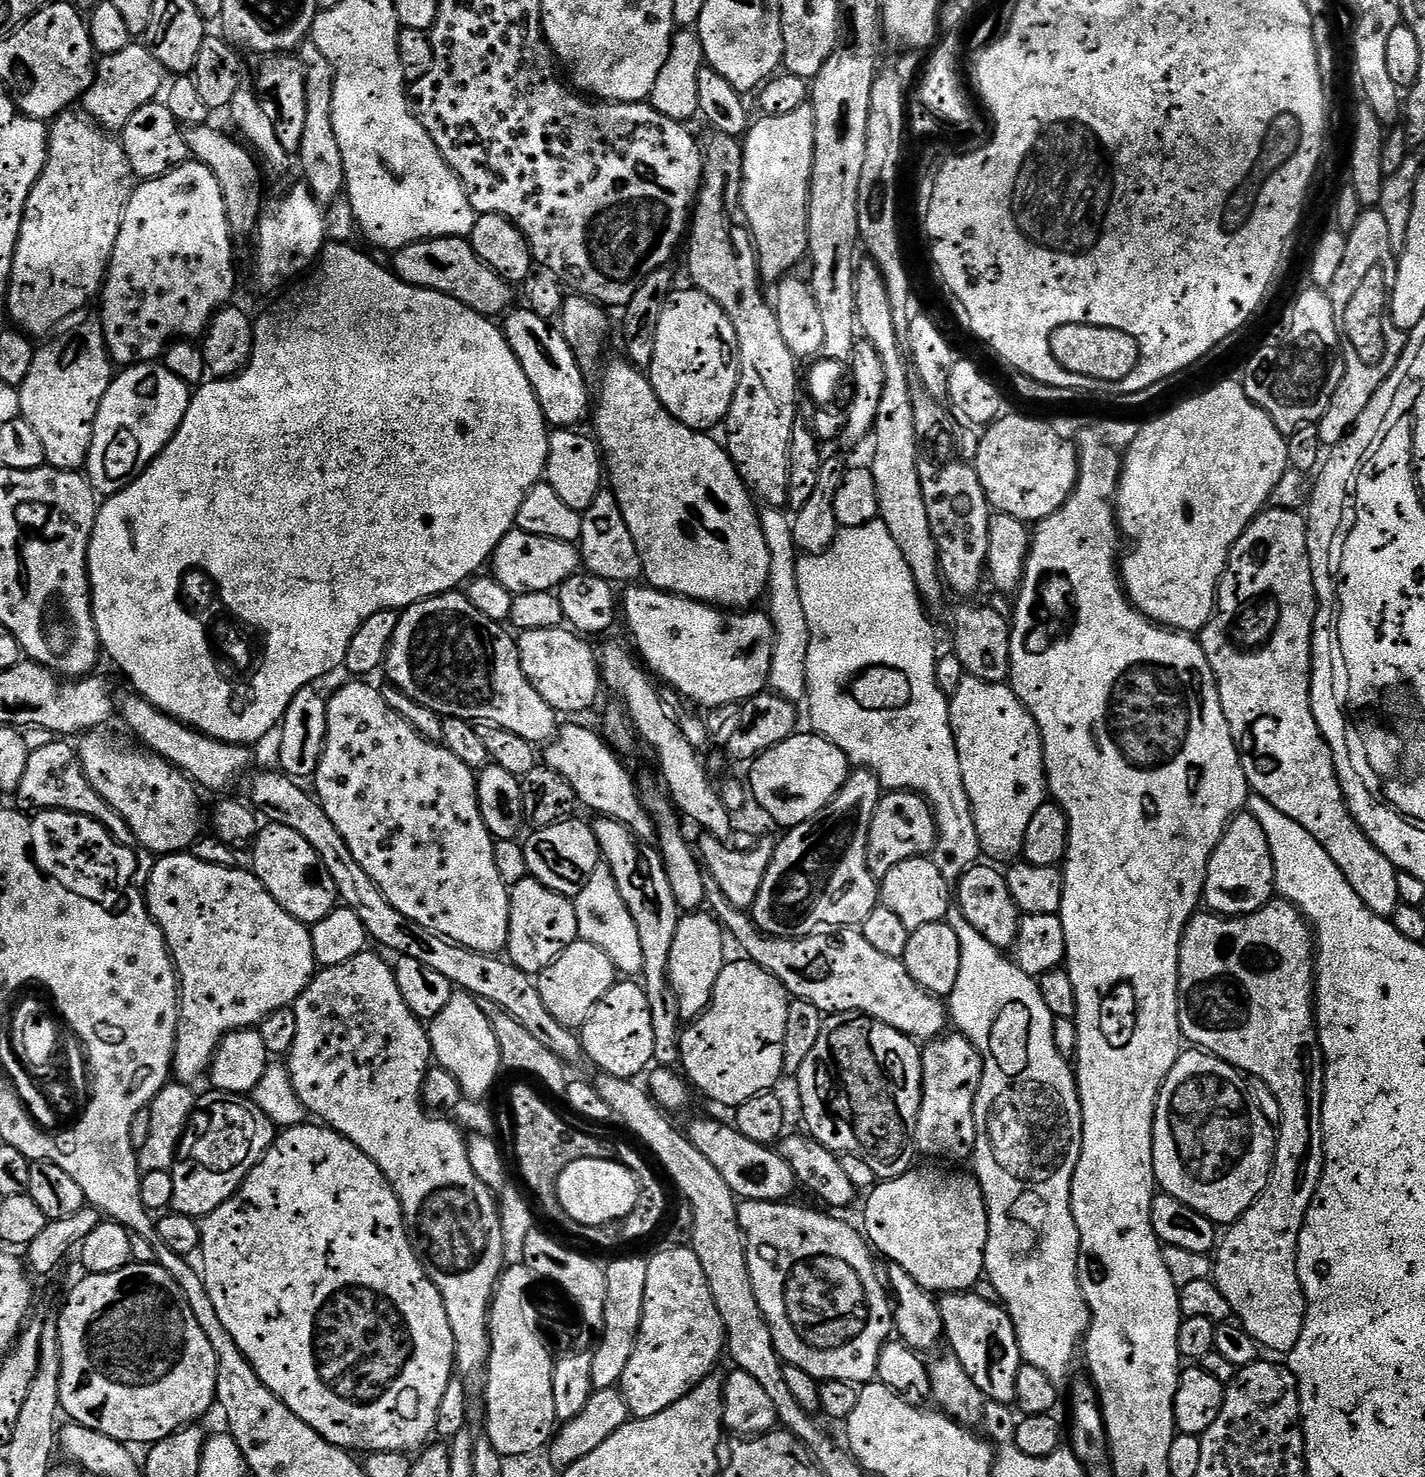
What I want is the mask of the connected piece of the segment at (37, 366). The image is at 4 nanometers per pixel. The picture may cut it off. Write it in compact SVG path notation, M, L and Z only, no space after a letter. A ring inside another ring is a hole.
M88 314L73 315L70 322L37 347L30 374L19 386L20 415L38 433L42 450L46 450L47 467L67 472L87 465L98 406L102 406L102 398L114 379L102 322L95 315L84 315Z

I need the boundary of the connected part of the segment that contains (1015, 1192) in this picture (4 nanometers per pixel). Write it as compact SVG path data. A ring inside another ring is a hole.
M959 910L949 911L946 922L953 928L958 934L958 942L960 943L960 949L962 950L962 970L958 970L958 982L954 982L954 990L951 996L947 997L946 1003L948 1005L948 1013L953 1025L957 1024L959 1031L969 1040L978 1051L980 1056L984 1060L984 1069L982 1070L982 1082L978 1086L978 1094L976 1095L976 1101L974 1102L974 1118L976 1119L976 1150L974 1153L974 1161L976 1160L976 1169L974 1169L974 1175L977 1180L980 1181L980 1187L984 1189L984 1201L988 1207L988 1241L986 1242L986 1250L984 1251L984 1271L986 1278L994 1286L994 1290L998 1290L1003 1307L1006 1309L1009 1318L1012 1319L1012 1324L1016 1327L1016 1336L1020 1340L1020 1355L1023 1363L1030 1366L1038 1366L1038 1370L1042 1370L1048 1378L1057 1384L1063 1383L1064 1375L1068 1372L1068 1367L1072 1364L1072 1359L1076 1356L1076 1351L1081 1351L1082 1345L1085 1343L1090 1325L1092 1323L1092 1312L1088 1308L1088 1304L1084 1301L1084 1296L1080 1293L1080 1235L1076 1229L1076 1223L1074 1222L1074 1214L1072 1213L1072 1179L1074 1178L1074 1170L1078 1166L1078 1158L1080 1157L1080 1151L1082 1150L1082 1138L1084 1137L1084 1119L1082 1118L1082 1106L1080 1105L1080 1089L1076 1087L1076 1073L1073 1065L1064 1057L1058 1050L1058 1046L1054 1042L1054 1017L1052 1011L1046 1006L1046 1002L1042 1002L1042 994L1040 993L1039 983L1033 977L1025 974L1022 969L1017 966L1011 959L1008 960L1003 951L999 948L995 948L992 943L980 933L979 928L970 926L970 922L966 917L960 913Z

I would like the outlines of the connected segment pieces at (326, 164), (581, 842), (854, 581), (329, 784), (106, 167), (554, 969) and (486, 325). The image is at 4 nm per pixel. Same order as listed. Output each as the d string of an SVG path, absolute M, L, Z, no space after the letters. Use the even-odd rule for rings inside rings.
M307 39L298 49L298 59L308 79L308 117L306 130L302 130L302 146L298 153L298 168L304 171L303 183L316 193L317 200L328 206L345 191L342 150L338 150L338 137L334 134L334 86L336 72L326 62L326 54L318 50L312 39Z
M576 819L560 820L557 824L529 831L528 840L523 841L531 879L541 880L550 890L569 898L580 893L582 886L590 882L591 872L602 863L600 843L596 841L591 823L583 824Z
M877 518L862 526L853 528L840 528L832 544L824 552L816 555L801 555L796 561L798 566L798 590L802 593L802 606L806 613L806 626L810 626L810 654L806 656L806 705L812 711L813 733L825 736L832 740L848 756L848 763L870 771L880 779L881 789L884 790L909 790L918 792L932 805L936 814L938 839L934 859L938 870L949 882L959 881L967 868L977 863L981 855L978 830L974 826L974 814L970 806L970 798L966 794L966 786L962 782L962 766L958 766L958 750L954 742L954 734L950 726L950 700L936 681L936 628L928 621L926 605L920 599L920 591L916 588L914 574L906 562L906 554L902 554L900 547L894 543L890 530Z
M352 682L356 684L344 684L332 697L327 697L328 705L328 736L325 738L324 752L321 754L320 764L314 775L314 795L320 805L330 814L330 822L338 826L338 834L346 838L346 846L350 846L350 854L366 874L370 874L372 881L378 886L378 890L394 906L394 910L402 910L406 918L414 922L422 922L436 929L441 936L453 940L463 948L469 948L475 952L500 954L508 946L508 894L509 889L498 878L498 866L494 866L494 846L496 840L486 830L486 822L482 822L480 803L476 793L477 773L462 762L443 743L427 740L402 714L390 710L386 698L382 698L380 688L372 682Z
M76 111L61 112L51 121L48 161L38 182L30 190L12 259L12 277L8 279L8 312L23 331L36 338L47 337L57 325L87 309L84 307L99 297L104 277L108 274L108 263L122 230L126 206L138 183L137 177L132 175L130 158L126 158L123 143L99 127L87 111Z
M578 938L566 946L558 959L546 966L546 970L539 972L535 981L546 1010L550 1010L550 1014L554 1014L562 1026L576 1030L586 1022L590 1010L594 1010L606 990L618 983L618 973L606 950Z
M325 243L324 249L320 251L320 259L311 275L292 286L297 286L297 288L289 287L283 293L285 296L277 302L276 308L262 313L260 320L258 316L254 324L252 357L247 366L242 369L240 375L231 378L212 378L199 385L191 393L186 418L182 418L182 426L178 426L174 438L165 446L160 457L133 484L126 486L126 490L115 492L114 495L107 497L99 505L96 513L96 525L92 531L92 541L88 547L88 583L92 585L92 613L94 614L94 622L98 630L103 655L107 659L109 656L124 671L125 678L136 687L133 689L145 700L151 702L155 708L162 710L167 716L174 717L175 720L180 720L183 724L189 724L192 728L205 732L210 738L221 740L227 744L256 746L256 743L263 736L270 735L272 731L273 735L277 731L281 720L284 719L290 702L303 688L313 687L317 683L315 680L330 675L335 668L338 668L338 670L344 668L344 659L346 658L346 650L350 646L350 638L354 638L354 634L358 634L358 626L362 626L362 622L366 622L366 618L378 614L384 608L393 610L409 608L410 605L416 604L420 600L429 600L432 596L440 596L444 592L451 592L459 589L465 582L471 581L483 569L480 567L483 564L485 567L491 561L492 552L498 546L498 542L502 542L502 538L507 532L512 531L516 522L516 515L526 498L526 494L536 484L541 483L544 467L548 461L550 425L544 419L540 404L537 402L534 390L530 386L530 378L526 378L514 350L510 350L503 331L497 325L495 328L492 325L495 323L489 317L479 316L462 302L458 302L441 292L415 288L412 284L399 280L385 265L384 269L378 261L371 260L366 253L359 252L358 249L351 248L348 244L332 243ZM188 564L204 564L204 568L208 568L208 572L212 572L212 576L216 576L216 580L220 580L220 588L224 588L224 600L228 600L228 604L232 604L232 608L236 608L236 612L240 612L240 616L244 616L244 620L256 620L256 624L264 624L264 628L268 628L268 660L264 660L264 672L260 672L260 676L255 676L247 682L233 682L221 678L221 676L216 676L213 656L204 656L204 648L200 648L200 644L196 644L196 620L188 620L188 616L184 616L184 612L180 612L180 604L176 604L176 576L180 576L180 572L184 572L184 568L188 568Z

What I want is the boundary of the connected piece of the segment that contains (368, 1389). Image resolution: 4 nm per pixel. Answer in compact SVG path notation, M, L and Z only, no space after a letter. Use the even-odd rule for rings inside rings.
M305 1122L297 1124L295 1128L283 1129L277 1135L272 1148L245 1178L240 1191L222 1206L218 1206L218 1210L203 1217L198 1256L199 1259L204 1259L202 1275L206 1291L210 1294L210 1302L214 1304L218 1318L234 1338L238 1350L257 1372L258 1378L289 1410L298 1414L302 1422L318 1430L322 1438L326 1438L334 1446L355 1450L357 1453L411 1453L412 1448L419 1449L427 1445L435 1433L436 1415L438 1406L442 1406L442 1394L446 1394L446 1386L454 1379L456 1355L450 1318L446 1318L446 1306L442 1302L438 1286L434 1286L432 1279L426 1275L419 1258L414 1254L412 1243L408 1241L404 1211L396 1191L384 1177L384 1171L369 1156L362 1154L362 1150L358 1150L358 1146L351 1144L341 1132L316 1124Z

